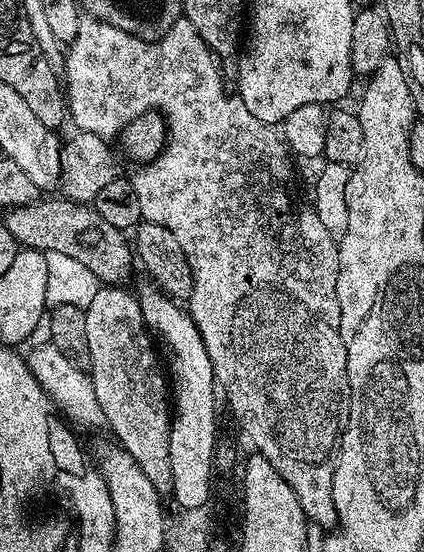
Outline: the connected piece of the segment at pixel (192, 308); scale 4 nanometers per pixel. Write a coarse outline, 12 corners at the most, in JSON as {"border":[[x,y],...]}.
{"border":[[82,16],[78,130],[164,116],[131,180],[193,272],[241,429],[337,525],[338,238],[181,16]]}

